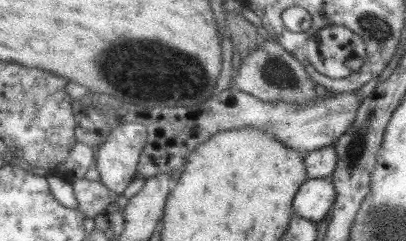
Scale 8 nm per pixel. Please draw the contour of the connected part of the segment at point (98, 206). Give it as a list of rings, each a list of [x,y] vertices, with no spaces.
[[[83,179],[70,180],[78,208],[84,216],[93,218],[102,214],[105,207],[111,203],[111,192],[99,181]]]

